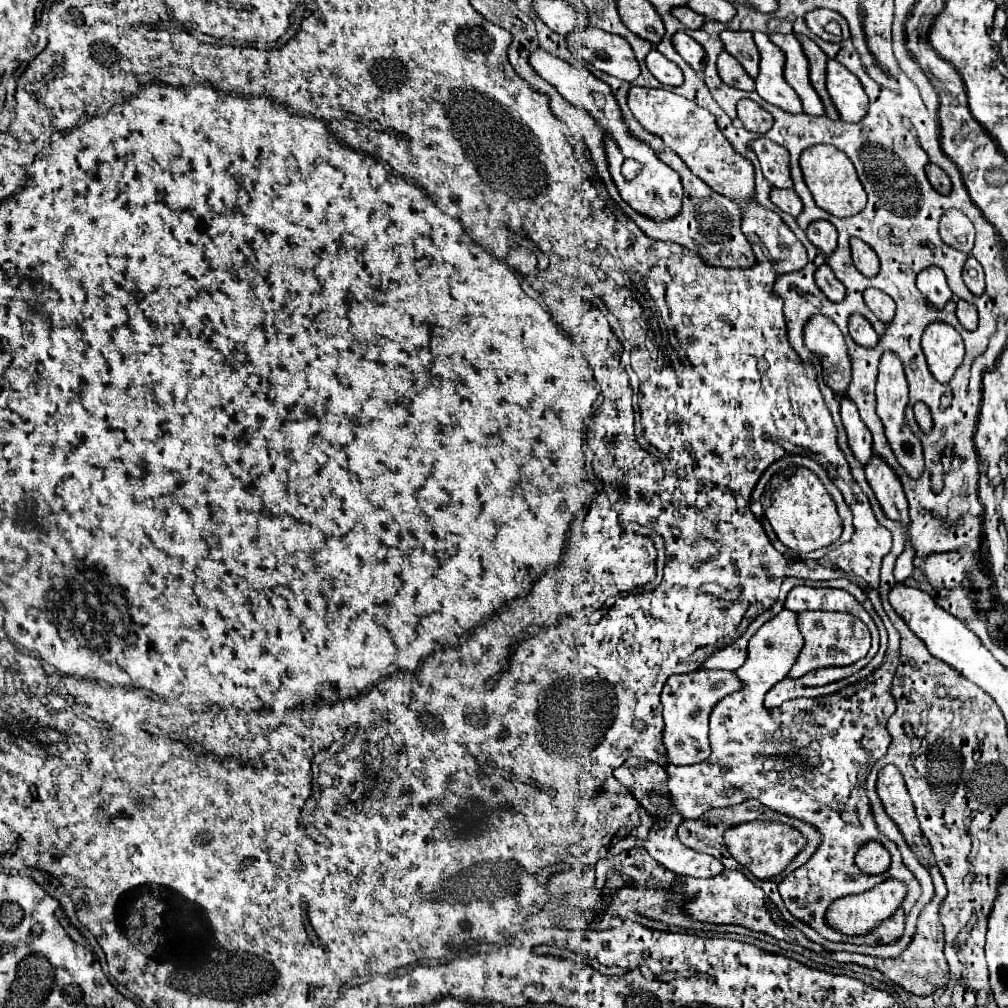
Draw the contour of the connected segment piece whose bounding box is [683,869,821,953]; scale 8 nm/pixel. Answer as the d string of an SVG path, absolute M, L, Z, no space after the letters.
M723 869L721 875L715 875L715 889L701 889L685 907L685 913L695 919L695 921L705 921L705 923L733 923L733 925L743 925L749 927L751 931L761 931L767 933L775 939L785 939L789 943L797 943L805 949L811 949L815 953L821 953L821 945L809 941L799 929L789 927L783 919L775 903L767 897L763 897L763 889L749 881L745 875L738 870Z

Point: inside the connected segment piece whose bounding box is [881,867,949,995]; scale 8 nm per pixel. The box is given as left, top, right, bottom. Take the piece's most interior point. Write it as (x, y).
(921, 968)

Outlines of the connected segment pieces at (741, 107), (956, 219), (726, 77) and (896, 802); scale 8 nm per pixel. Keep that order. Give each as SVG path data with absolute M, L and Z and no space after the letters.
M741 99L737 103L737 115L743 127L749 131L757 131L763 135L773 127L773 115L751 99Z
M957 209L947 211L939 221L939 235L943 243L947 243L953 249L959 249L963 253L971 253L975 229L973 223Z
M727 51L719 53L719 59L717 59L717 73L721 77L723 83L735 87L735 89L741 89L741 91L755 91L755 81L747 75L747 71L739 65L739 61L729 55Z
M887 765L881 769L877 779L877 793L885 805L887 815L899 825L901 833L905 835L907 843L915 851L915 855L921 859L925 867L933 865L933 853L927 847L927 839L921 835L921 827L915 817L913 801L909 799L909 791L905 787L905 779L901 771L893 765Z

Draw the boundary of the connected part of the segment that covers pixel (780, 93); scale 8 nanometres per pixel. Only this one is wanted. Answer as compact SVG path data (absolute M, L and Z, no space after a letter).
M753 33L755 45L761 53L759 63L759 77L757 81L757 93L761 99L765 99L771 105L781 107L783 111L801 113L801 99L797 93L789 87L789 83L783 77L783 65L785 65L785 53L777 49L765 33Z

